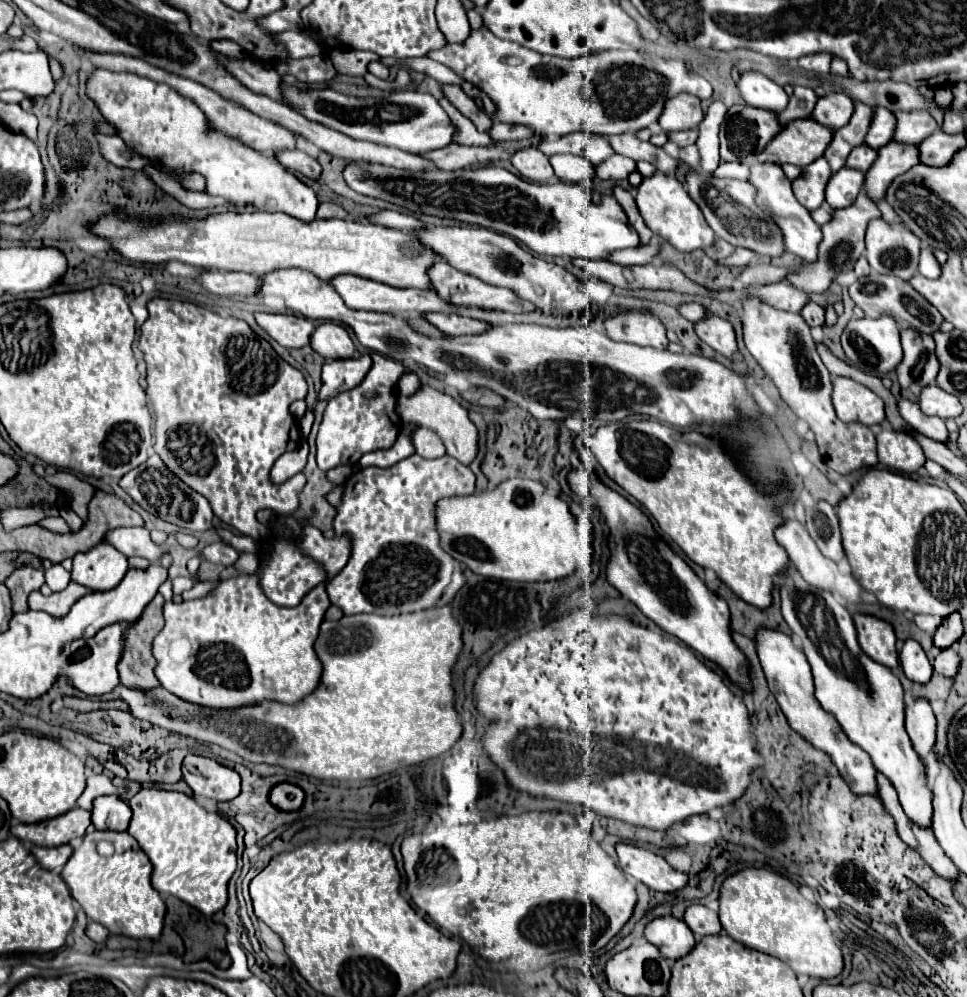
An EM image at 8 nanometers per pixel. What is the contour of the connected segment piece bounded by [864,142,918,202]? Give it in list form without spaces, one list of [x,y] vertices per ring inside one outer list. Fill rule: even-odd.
[[[886,144],[878,150],[878,160],[864,174],[864,194],[872,202],[880,202],[886,198],[886,188],[898,178],[902,172],[910,170],[918,164],[918,148],[904,144]]]

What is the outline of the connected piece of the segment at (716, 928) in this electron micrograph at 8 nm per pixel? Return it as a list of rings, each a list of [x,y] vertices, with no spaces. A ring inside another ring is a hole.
[[[692,904],[686,910],[686,914],[684,914],[684,922],[690,926],[690,930],[694,932],[694,936],[698,940],[702,936],[710,936],[710,934],[720,934],[722,932],[718,914],[712,912],[710,908],[702,906],[702,904]]]

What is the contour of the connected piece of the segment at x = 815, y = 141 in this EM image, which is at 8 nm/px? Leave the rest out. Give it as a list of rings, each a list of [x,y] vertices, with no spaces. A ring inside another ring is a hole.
[[[800,118],[786,124],[786,128],[766,146],[762,154],[758,154],[760,162],[774,162],[774,164],[794,164],[806,168],[814,160],[818,160],[828,142],[832,140],[832,130],[824,128],[822,124]]]

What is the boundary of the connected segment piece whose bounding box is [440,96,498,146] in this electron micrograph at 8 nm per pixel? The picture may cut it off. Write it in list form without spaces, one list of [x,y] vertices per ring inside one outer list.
[[[444,96],[440,98],[440,106],[446,110],[446,114],[452,118],[452,122],[454,122],[456,128],[458,128],[458,134],[456,134],[456,138],[454,138],[456,144],[466,144],[466,146],[490,146],[490,144],[498,144],[498,142],[490,140],[488,134],[478,132],[478,130],[458,112],[458,108],[454,108],[454,104],[450,104]]]

